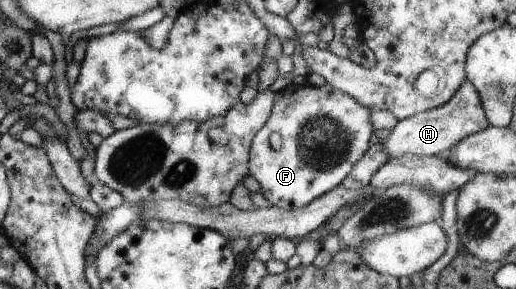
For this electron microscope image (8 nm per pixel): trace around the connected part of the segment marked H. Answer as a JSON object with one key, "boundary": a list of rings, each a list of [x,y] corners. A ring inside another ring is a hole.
{"boundary":[[[464,82],[458,95],[446,106],[400,120],[389,132],[381,146],[389,159],[399,158],[406,154],[418,157],[437,156],[453,148],[463,137],[481,132],[489,125],[484,110],[480,107],[476,90],[470,82]]]}

